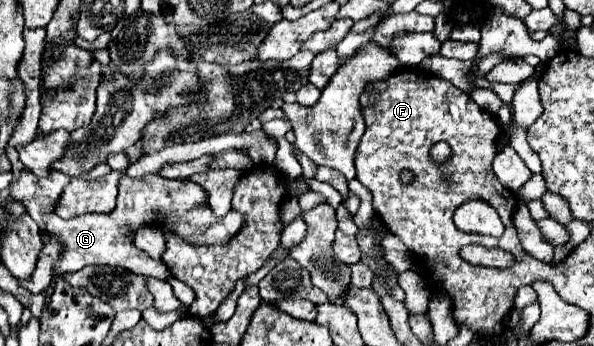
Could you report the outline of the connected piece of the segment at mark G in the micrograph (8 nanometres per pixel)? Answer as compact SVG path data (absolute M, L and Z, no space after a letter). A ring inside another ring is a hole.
M122 173L118 181L118 203L116 209L108 215L100 213L86 213L86 215L76 215L72 219L60 219L54 213L44 215L44 227L42 235L46 235L46 241L52 237L62 241L62 251L60 259L54 265L54 275L64 275L68 271L78 271L86 265L116 265L124 267L132 273L156 278L166 281L172 277L168 267L162 261L152 259L150 255L134 247L134 243L126 237L128 231L138 231L140 225L154 223L146 221L146 217L158 217L166 219L160 223L160 229L174 229L174 233L182 237L186 242L193 245L224 245L234 237L234 233L242 227L242 215L230 211L224 219L216 219L212 215L210 207L204 207L204 189L196 183L184 183L180 179L164 179L160 175L150 175L144 179L132 179ZM154 263L154 267L152 267ZM148 265L148 271L147 271ZM153 273L153 274L148 274Z

